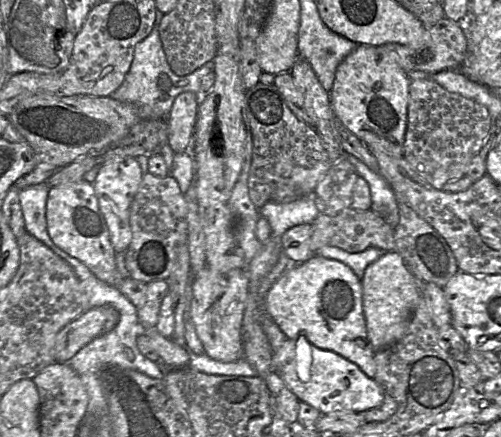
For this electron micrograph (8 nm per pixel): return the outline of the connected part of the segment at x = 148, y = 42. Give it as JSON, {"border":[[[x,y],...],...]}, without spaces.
{"border":[[[155,27],[151,34],[135,46],[134,58],[130,70],[122,85],[111,97],[119,100],[123,98],[123,94],[127,94],[130,98],[137,99],[139,109],[141,109],[138,115],[142,120],[167,121],[173,102],[180,93],[191,91],[198,95],[198,98],[206,95],[201,92],[201,80],[204,76],[212,72],[213,69],[214,63],[210,61],[189,75],[176,75],[166,60],[158,30]]]}

